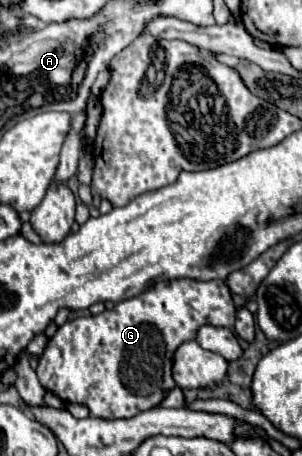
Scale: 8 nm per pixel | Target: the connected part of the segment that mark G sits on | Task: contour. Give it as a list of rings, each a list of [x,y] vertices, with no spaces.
[[[172,280],[160,282],[148,292],[118,302],[112,310],[104,310],[98,316],[80,316],[58,326],[56,334],[48,340],[38,360],[40,384],[60,396],[68,404],[84,404],[90,408],[90,416],[98,418],[130,418],[142,410],[158,406],[158,402],[176,386],[172,380],[172,354],[176,348],[192,340],[196,330],[204,324],[232,328],[236,320],[236,308],[232,304],[230,288],[220,280],[196,282],[196,280]]]

